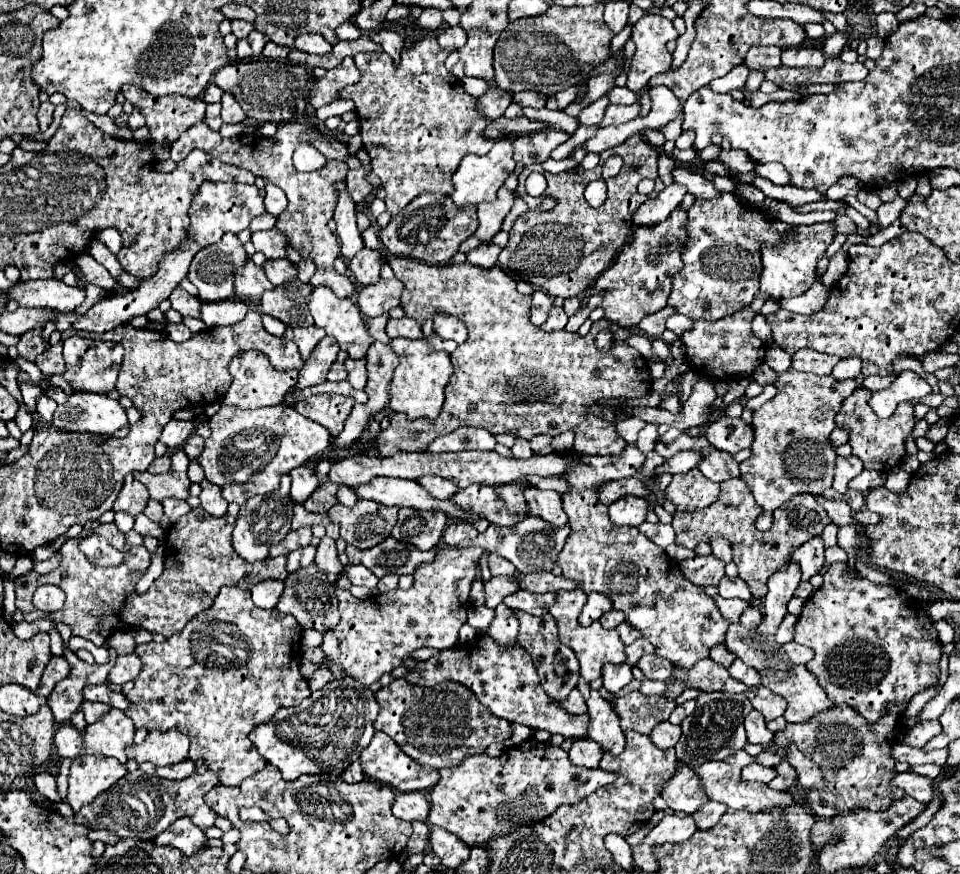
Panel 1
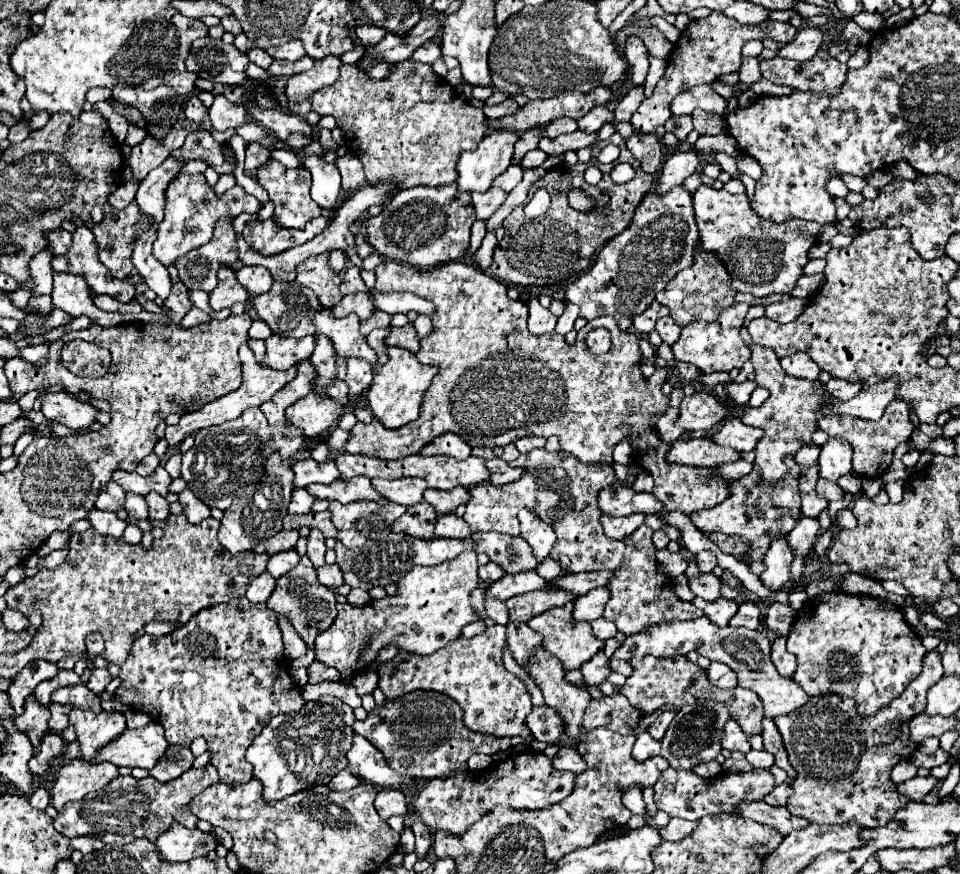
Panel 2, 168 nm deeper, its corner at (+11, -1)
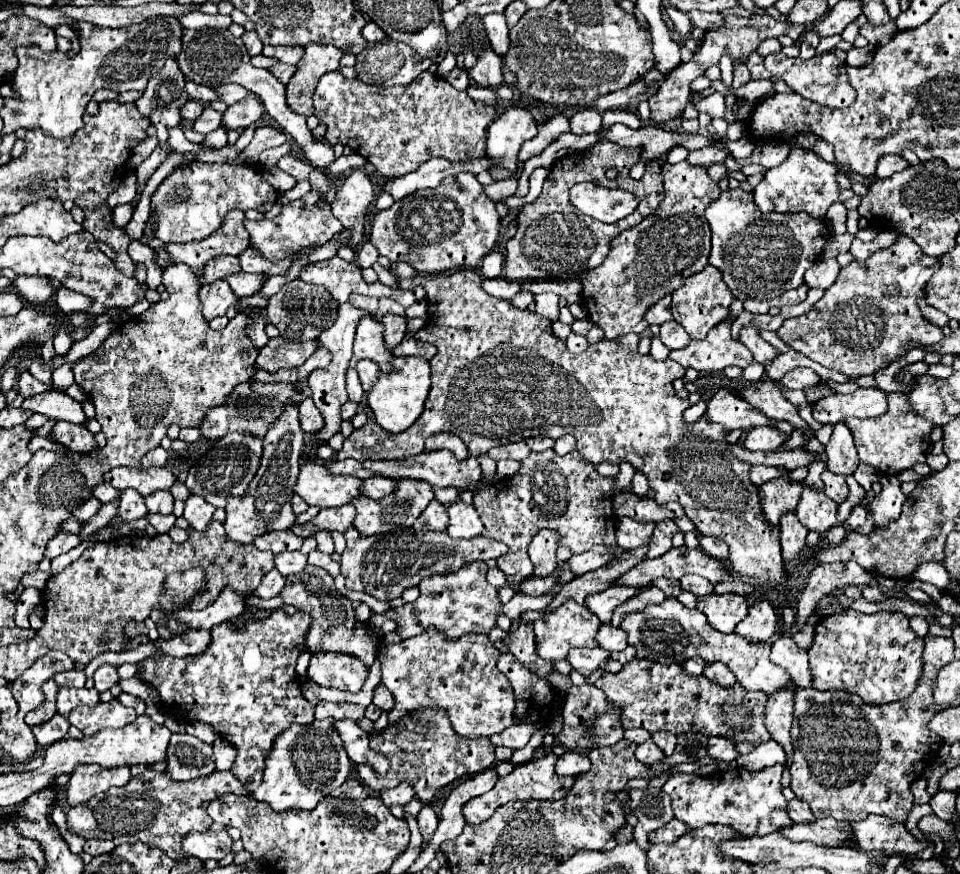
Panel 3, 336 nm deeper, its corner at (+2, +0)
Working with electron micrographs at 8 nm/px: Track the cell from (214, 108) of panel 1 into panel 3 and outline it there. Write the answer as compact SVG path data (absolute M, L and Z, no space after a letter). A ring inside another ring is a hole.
M188 100L186 106L182 106L182 118L184 120L196 120L200 114L202 114L202 104L198 104L194 100Z

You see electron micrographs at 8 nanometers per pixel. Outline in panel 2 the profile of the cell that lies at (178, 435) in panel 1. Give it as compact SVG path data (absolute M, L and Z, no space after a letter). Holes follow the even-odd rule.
M241 345L239 349L239 359L243 363L243 385L237 389L237 391L231 391L229 395L223 395L211 403L207 403L203 409L199 411L193 411L193 413L185 413L181 417L181 421L177 425L167 425L165 429L165 441L169 443L169 447L177 447L187 435L191 433L197 433L199 429L203 427L213 427L213 425L219 425L223 421L231 421L231 419L237 419L237 415L241 415L241 411L249 409L249 407L261 407L265 401L269 401L283 385L287 385L295 373L297 373L297 367L291 367L289 371L275 371L275 369L269 369L269 367L259 367L249 345Z

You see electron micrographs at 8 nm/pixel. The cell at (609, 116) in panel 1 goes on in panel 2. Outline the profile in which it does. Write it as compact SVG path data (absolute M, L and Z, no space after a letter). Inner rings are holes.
M597 105L593 107L585 117L581 117L577 123L579 123L579 129L585 131L585 133L595 133L599 131L605 123L611 123L615 119L615 113L607 107L607 105Z

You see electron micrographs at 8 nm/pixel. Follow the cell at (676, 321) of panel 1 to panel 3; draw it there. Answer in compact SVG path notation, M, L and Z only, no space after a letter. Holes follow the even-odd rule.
M664 322L660 326L660 340L666 348L670 350L678 350L678 348L686 348L690 344L690 336L686 334L686 330L678 324L678 322Z

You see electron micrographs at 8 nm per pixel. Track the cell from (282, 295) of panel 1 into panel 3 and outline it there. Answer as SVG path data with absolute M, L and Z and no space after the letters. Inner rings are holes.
M292 280L270 298L266 316L268 322L274 324L280 330L280 336L286 340L316 340L322 330L326 330L326 326L330 326L330 322L334 322L334 318L338 316L338 306L338 300L334 300L324 286L312 286L302 280Z

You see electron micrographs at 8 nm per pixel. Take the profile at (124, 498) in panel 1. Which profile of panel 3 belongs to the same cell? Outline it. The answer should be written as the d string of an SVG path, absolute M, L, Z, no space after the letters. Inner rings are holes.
M104 482L104 484L100 484L100 486L96 486L96 488L92 490L92 496L98 498L102 504L112 502L114 498L118 498L118 494L120 494L120 492L118 492L114 486L110 486L108 482Z

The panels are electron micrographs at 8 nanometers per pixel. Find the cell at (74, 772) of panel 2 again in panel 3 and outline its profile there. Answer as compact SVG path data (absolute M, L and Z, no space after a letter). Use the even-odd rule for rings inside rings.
M96 764L92 766L78 766L72 776L70 782L66 786L68 792L68 804L70 806L78 806L82 802L88 802L92 796L106 792L110 786L126 786L130 782L130 768L122 766L122 768L100 768Z

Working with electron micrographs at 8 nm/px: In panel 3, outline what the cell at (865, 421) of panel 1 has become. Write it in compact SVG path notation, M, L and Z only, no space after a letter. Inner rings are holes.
M900 392L888 394L888 412L880 418L846 418L844 422L854 436L860 460L886 476L896 476L898 472L904 472L914 464L926 462L926 452L930 448L930 432L934 424L926 422L924 418L918 418L918 414L914 414L914 408L908 404L908 398Z

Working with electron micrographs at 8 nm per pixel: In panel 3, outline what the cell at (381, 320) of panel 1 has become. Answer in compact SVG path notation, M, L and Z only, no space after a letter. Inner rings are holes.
M380 298L380 308L378 308L376 318L380 320L380 318L382 318L384 314L388 314L388 312L394 312L394 314L404 316L404 308L402 308L398 302L394 302L394 300L390 300L390 298Z

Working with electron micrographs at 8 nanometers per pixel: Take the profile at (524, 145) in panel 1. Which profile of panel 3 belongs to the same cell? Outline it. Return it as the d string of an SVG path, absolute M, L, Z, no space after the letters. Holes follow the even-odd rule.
M614 124L604 138L626 148L640 148L646 160L660 160L674 146L684 146L686 150L692 152L692 150L712 146L716 142L712 136L702 136L702 134L666 132L658 126L642 126L638 130L632 130L624 124Z

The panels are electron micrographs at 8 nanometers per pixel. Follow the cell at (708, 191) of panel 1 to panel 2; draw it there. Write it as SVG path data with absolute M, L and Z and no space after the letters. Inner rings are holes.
M707 185L695 191L693 207L703 247L715 251L719 259L725 261L733 277L733 289L751 293L753 297L789 293L803 275L803 267L809 261L809 249L819 241L821 233L821 225L813 221L793 219L779 225L769 219L759 219L745 195L731 195L725 189L717 191Z

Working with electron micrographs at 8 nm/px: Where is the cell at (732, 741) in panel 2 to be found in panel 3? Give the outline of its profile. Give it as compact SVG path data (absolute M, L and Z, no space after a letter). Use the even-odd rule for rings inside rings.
M720 736L708 738L706 750L708 750L708 756L714 758L714 760L726 760L726 762L732 762L732 760L738 758L736 746L734 746L730 740L720 738Z

